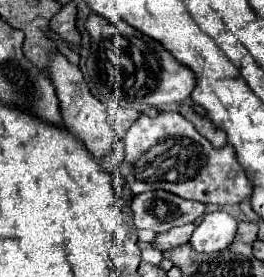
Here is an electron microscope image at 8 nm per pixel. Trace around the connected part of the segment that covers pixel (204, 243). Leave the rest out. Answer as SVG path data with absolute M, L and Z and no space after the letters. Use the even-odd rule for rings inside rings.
M225 211L207 213L195 227L189 245L197 253L215 253L219 249L229 247L235 233L237 233L237 221L229 213Z

